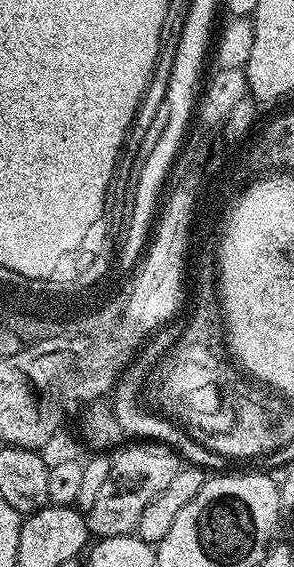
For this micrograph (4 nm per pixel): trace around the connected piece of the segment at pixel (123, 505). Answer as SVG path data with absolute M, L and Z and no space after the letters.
M153 440L129 442L118 447L111 456L111 471L103 481L95 506L87 509L90 533L94 537L127 536L136 533L139 517L147 502L175 479L183 466L182 456L171 446Z

